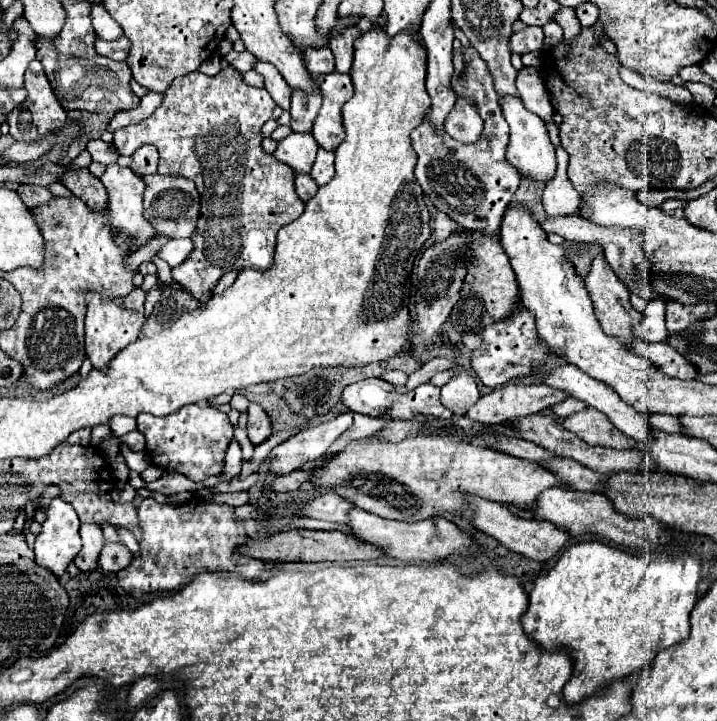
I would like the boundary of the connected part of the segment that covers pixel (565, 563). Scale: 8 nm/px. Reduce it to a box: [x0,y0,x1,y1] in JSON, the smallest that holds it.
[523,540,701,704]

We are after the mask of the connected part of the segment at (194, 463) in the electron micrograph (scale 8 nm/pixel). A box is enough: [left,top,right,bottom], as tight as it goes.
[137,404,233,482]

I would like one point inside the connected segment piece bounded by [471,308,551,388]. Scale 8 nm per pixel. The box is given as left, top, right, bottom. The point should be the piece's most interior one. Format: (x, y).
(511, 348)

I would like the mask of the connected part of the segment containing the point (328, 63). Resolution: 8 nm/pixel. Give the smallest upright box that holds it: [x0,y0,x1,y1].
[303,48,335,76]

